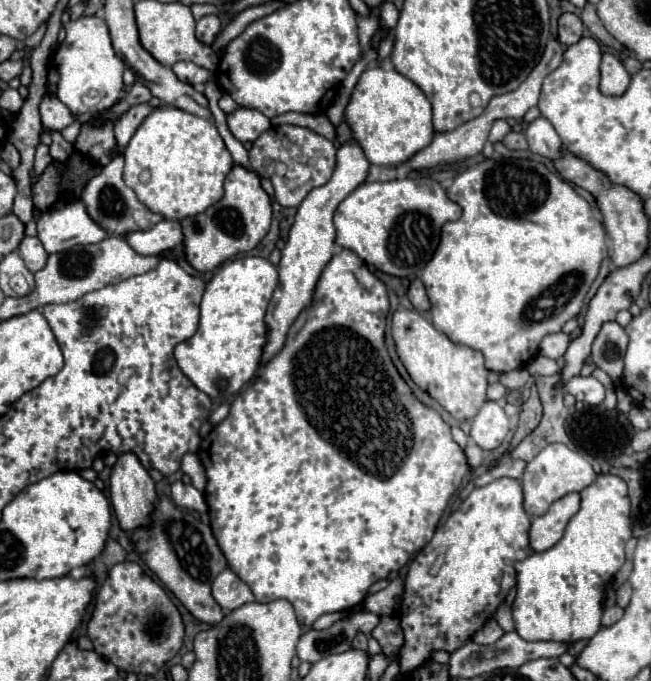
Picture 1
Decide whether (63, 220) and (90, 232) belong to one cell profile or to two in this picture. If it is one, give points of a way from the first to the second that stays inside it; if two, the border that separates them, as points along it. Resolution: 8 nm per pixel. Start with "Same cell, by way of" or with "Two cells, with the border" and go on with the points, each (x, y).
Same cell, by way of (62, 225)

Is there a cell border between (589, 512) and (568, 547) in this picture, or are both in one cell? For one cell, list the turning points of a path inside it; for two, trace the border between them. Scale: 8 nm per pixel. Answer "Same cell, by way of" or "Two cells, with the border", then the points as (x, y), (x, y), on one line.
Same cell, by way of (573, 547)

